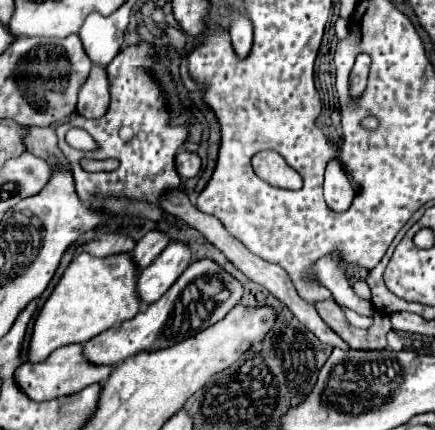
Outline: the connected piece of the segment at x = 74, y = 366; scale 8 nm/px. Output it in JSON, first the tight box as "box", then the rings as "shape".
{"box":[17,344,113,400],"shape":[[[69,344],[69,346],[57,348],[57,352],[53,352],[53,356],[49,356],[49,360],[45,362],[39,362],[39,364],[25,362],[21,368],[17,368],[17,384],[33,400],[51,400],[57,396],[75,394],[93,382],[105,382],[111,372],[113,368],[109,366],[91,364],[83,356],[83,344]]]}

